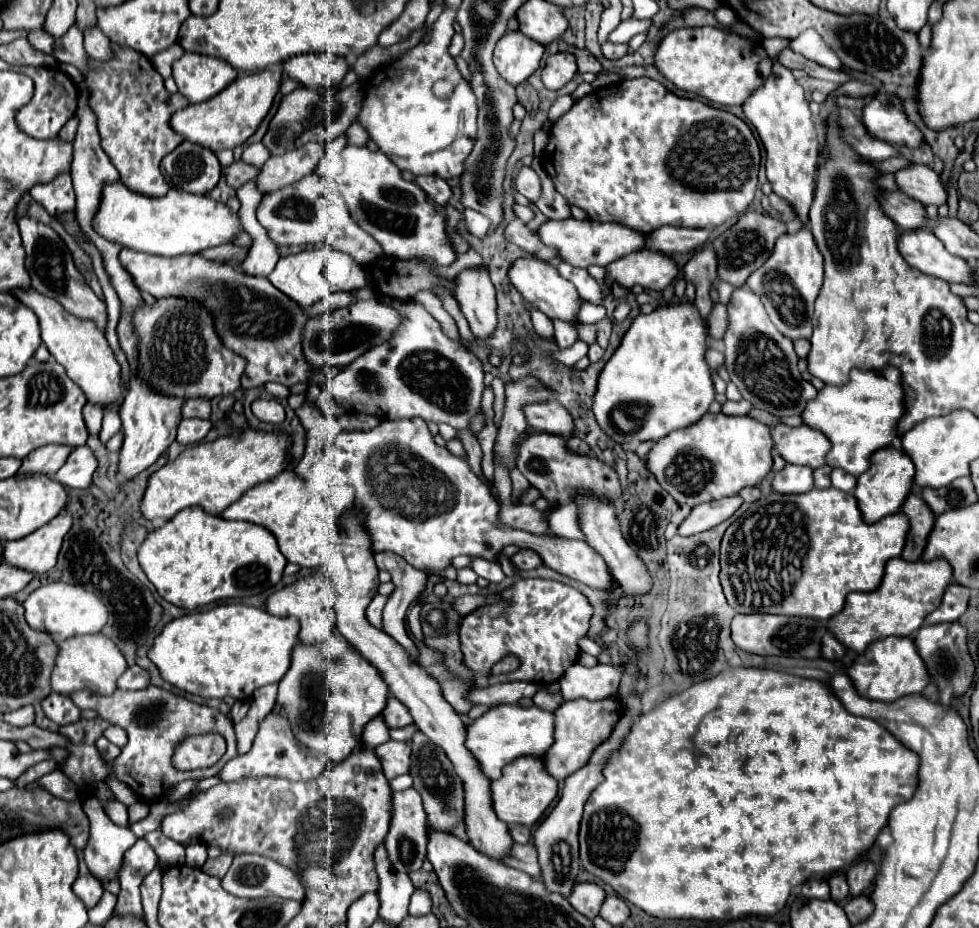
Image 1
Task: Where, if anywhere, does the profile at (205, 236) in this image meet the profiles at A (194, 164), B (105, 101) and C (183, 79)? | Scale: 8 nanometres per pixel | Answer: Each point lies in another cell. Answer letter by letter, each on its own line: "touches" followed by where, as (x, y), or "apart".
A: touches (187, 192)
B: touches (143, 194)
C: apart

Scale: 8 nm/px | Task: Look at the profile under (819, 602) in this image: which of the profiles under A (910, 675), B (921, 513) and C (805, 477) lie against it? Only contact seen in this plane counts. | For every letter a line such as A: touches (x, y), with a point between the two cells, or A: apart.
A: apart
B: touches (907, 530)
C: touches (791, 493)

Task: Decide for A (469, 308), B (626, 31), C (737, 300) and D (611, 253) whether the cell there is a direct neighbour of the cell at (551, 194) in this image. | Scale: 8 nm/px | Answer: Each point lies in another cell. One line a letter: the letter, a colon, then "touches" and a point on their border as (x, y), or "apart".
A: apart
B: apart
C: apart
D: touches (558, 219)

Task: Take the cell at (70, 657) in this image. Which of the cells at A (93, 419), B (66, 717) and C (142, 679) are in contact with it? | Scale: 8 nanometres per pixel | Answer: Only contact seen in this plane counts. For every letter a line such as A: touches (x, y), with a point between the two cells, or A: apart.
A: apart
B: touches (61, 693)
C: touches (120, 676)

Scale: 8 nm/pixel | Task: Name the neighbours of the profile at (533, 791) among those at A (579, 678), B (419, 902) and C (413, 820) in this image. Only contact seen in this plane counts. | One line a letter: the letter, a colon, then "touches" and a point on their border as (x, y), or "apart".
A: apart
B: apart
C: apart

